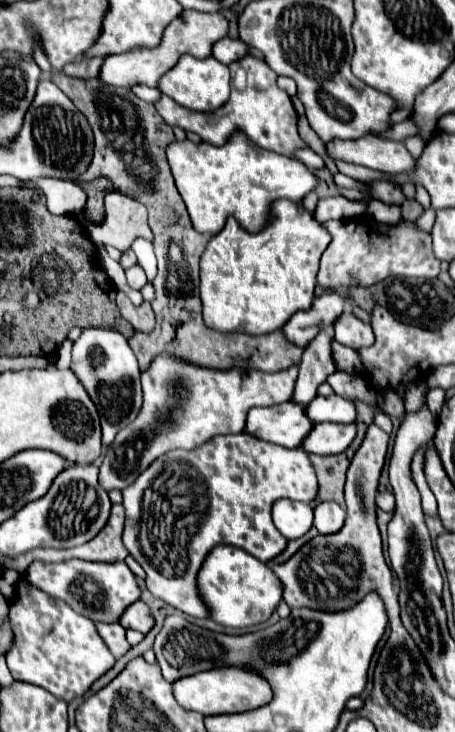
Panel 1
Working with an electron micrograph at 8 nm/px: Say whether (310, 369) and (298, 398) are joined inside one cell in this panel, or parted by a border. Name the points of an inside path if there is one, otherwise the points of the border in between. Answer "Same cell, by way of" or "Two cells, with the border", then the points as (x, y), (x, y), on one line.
Same cell, by way of (306, 383)

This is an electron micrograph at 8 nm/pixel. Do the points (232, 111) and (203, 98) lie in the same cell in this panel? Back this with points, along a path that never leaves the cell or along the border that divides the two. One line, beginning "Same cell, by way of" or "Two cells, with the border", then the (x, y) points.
Two cells, with the border (162, 95), (169, 96), (177, 104), (195, 112), (214, 112), (227, 104), (230, 98), (230, 68), (228, 65)

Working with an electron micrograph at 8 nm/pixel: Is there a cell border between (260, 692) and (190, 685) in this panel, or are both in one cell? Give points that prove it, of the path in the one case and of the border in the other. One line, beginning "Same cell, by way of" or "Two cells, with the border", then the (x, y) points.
Same cell, by way of (225, 688)

